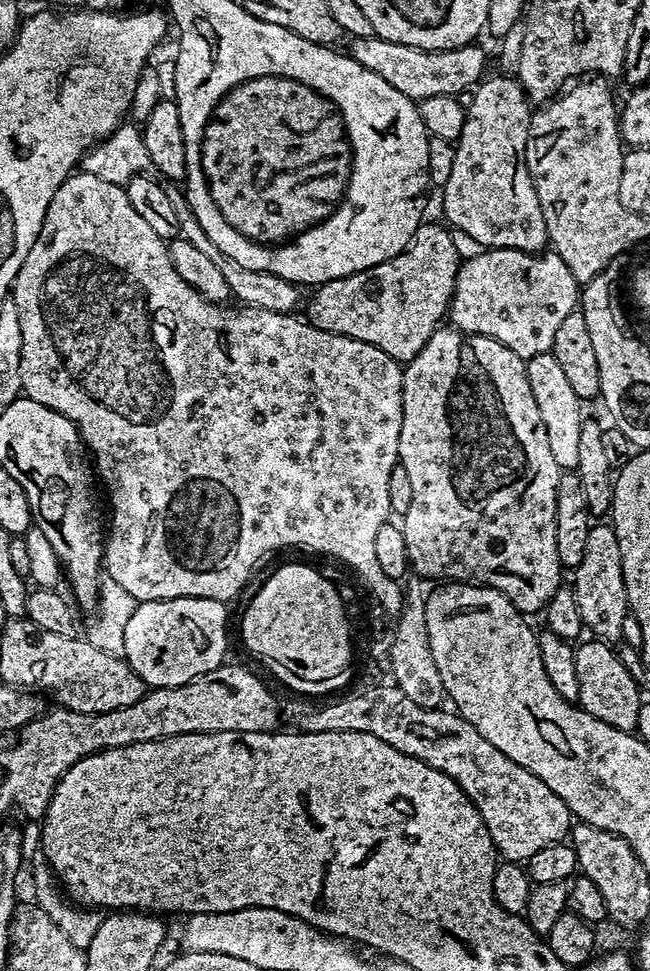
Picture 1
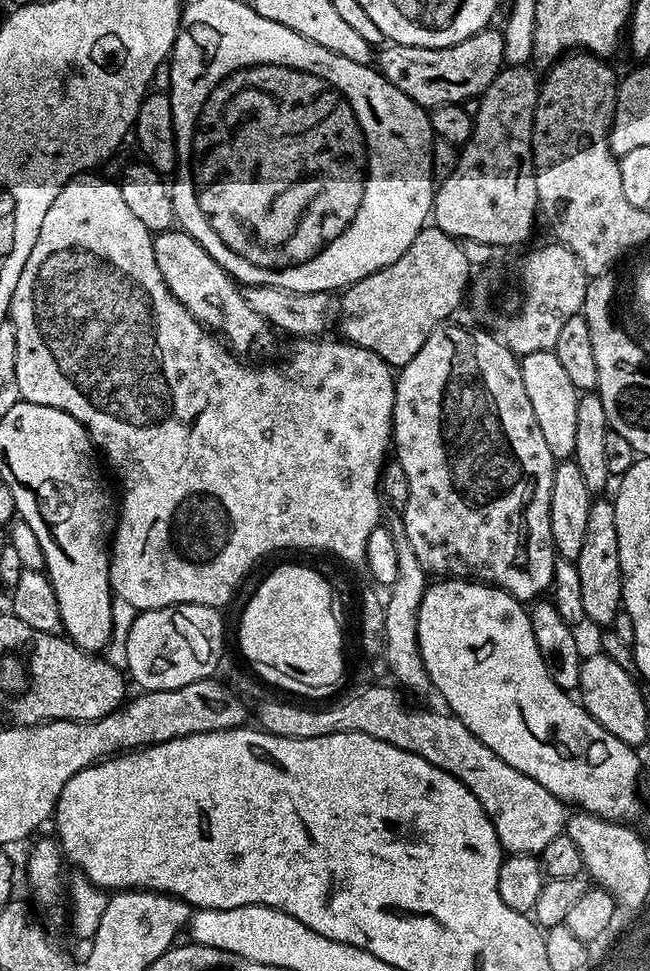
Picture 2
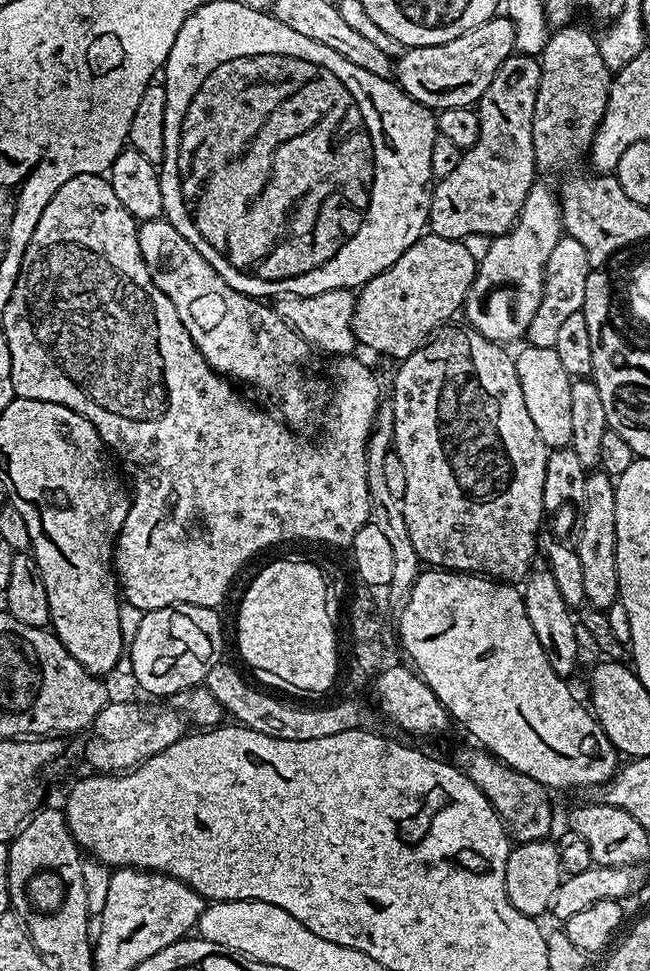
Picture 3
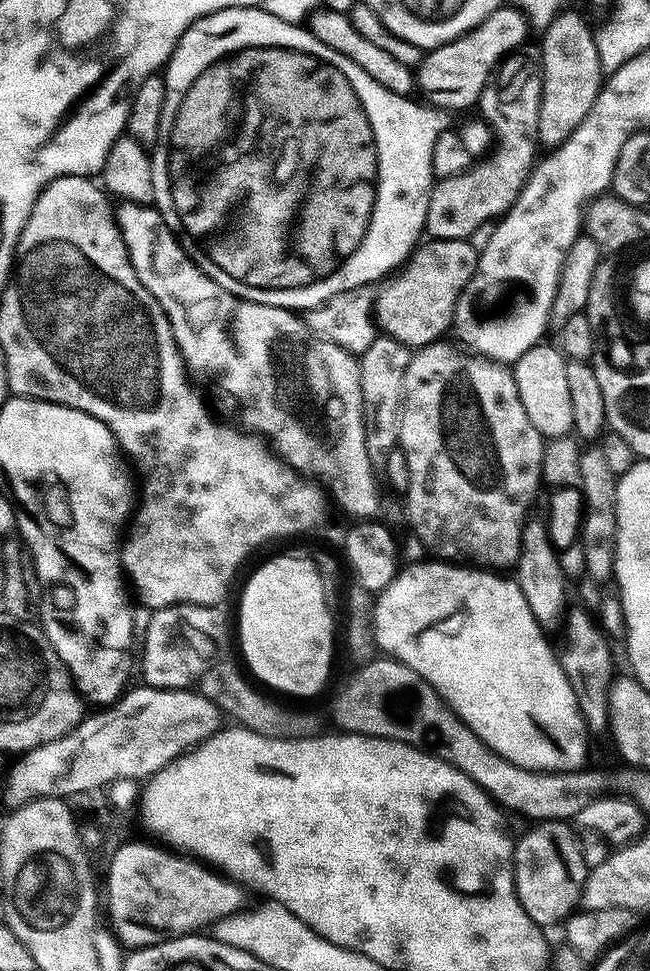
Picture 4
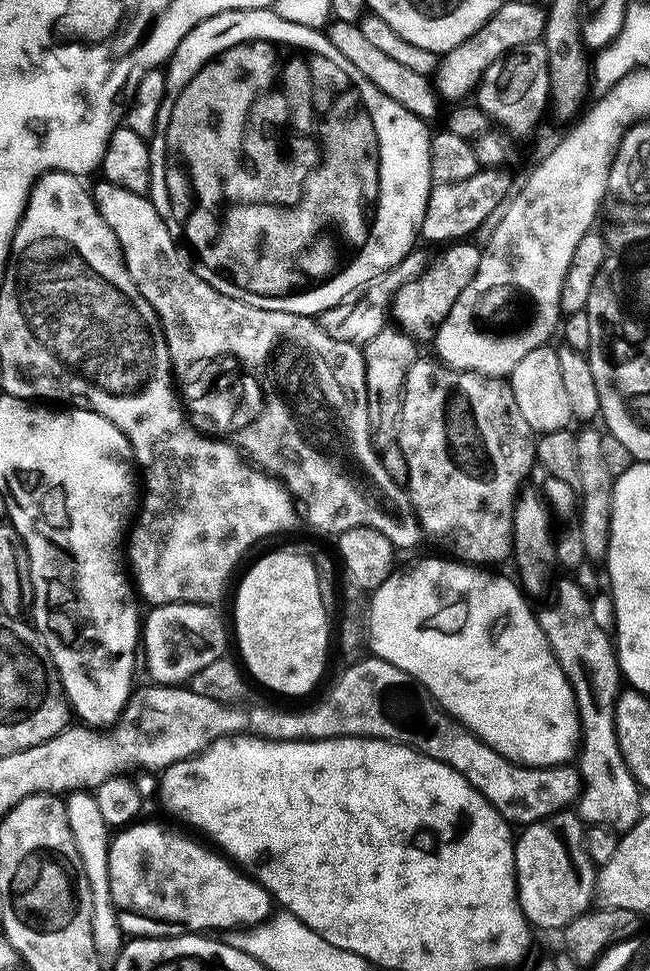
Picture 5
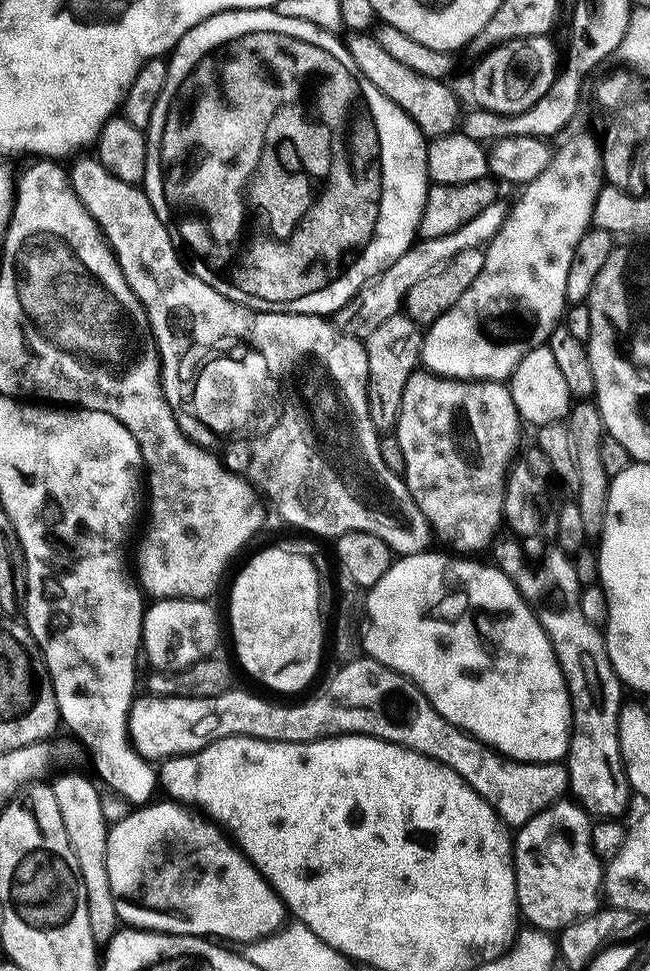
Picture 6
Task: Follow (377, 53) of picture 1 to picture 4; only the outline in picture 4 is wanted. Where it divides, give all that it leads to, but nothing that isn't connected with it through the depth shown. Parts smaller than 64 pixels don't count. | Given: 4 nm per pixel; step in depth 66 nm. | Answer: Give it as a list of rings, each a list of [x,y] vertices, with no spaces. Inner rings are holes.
[[[501,6],[485,18],[477,28],[434,49],[425,51],[414,68],[414,84],[427,103],[437,110],[468,108],[477,103],[492,79],[501,60],[515,53],[516,48],[530,36],[530,29],[517,8]]]

